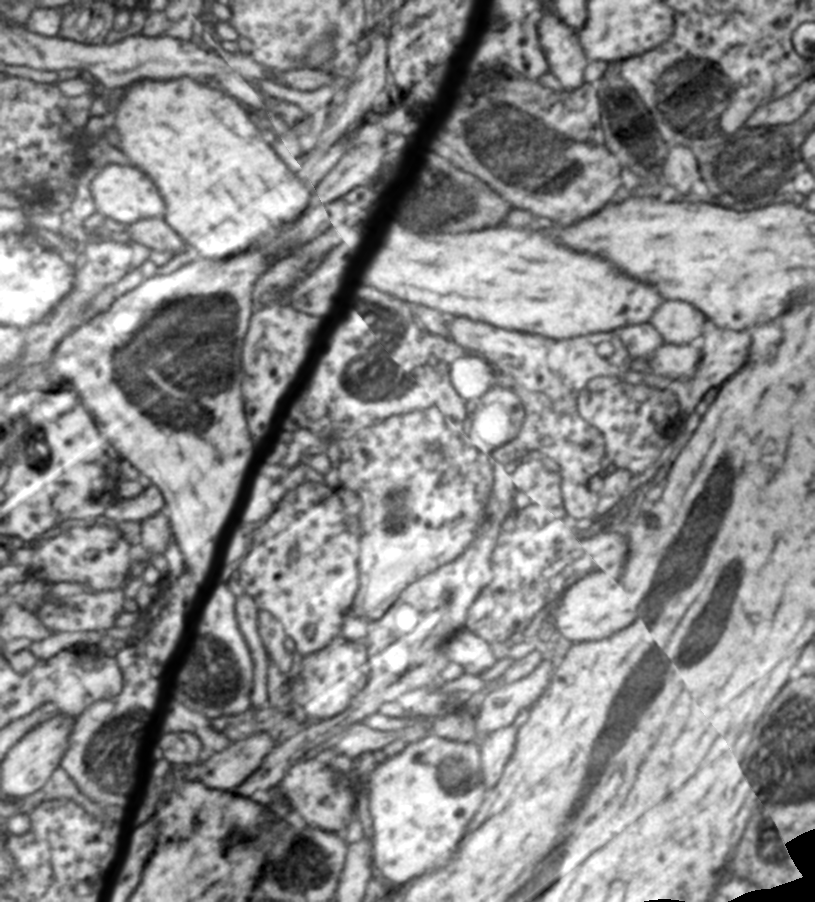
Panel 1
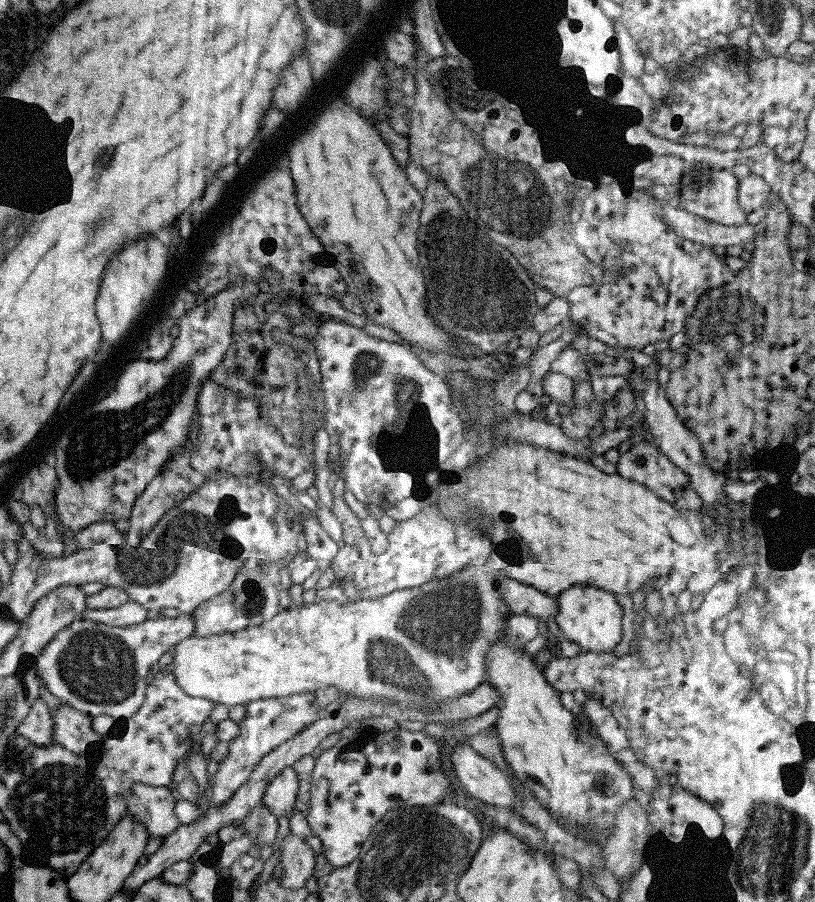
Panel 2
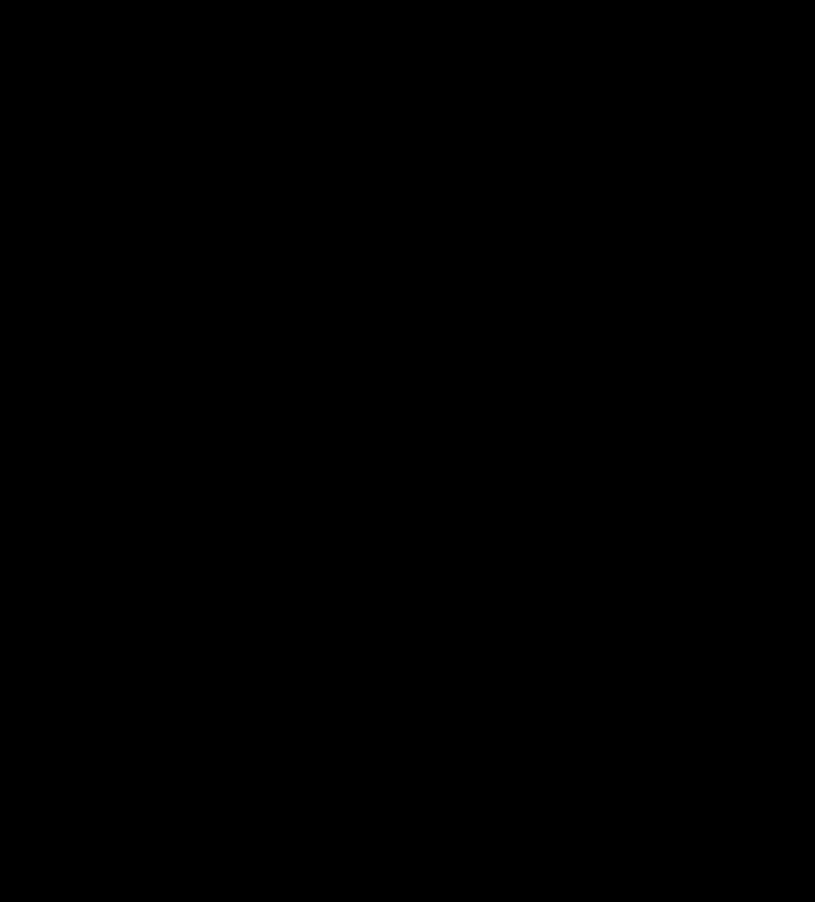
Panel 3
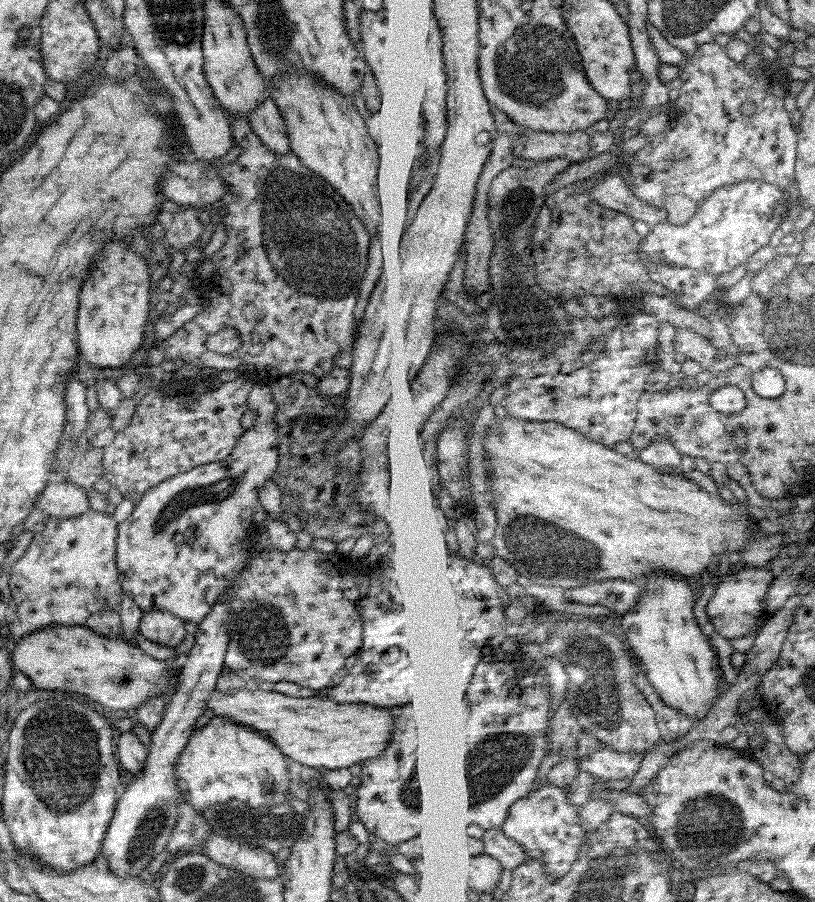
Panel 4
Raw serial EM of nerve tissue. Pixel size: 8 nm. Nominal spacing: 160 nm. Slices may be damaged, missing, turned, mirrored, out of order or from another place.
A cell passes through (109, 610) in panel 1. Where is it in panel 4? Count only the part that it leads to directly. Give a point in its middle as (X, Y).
(485, 756)

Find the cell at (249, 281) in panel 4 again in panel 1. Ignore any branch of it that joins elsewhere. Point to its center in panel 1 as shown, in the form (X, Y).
(548, 371)

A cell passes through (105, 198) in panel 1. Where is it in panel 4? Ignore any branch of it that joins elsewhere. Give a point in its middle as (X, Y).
(736, 607)

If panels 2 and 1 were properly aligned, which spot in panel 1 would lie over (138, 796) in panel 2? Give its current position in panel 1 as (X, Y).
(115, 689)

